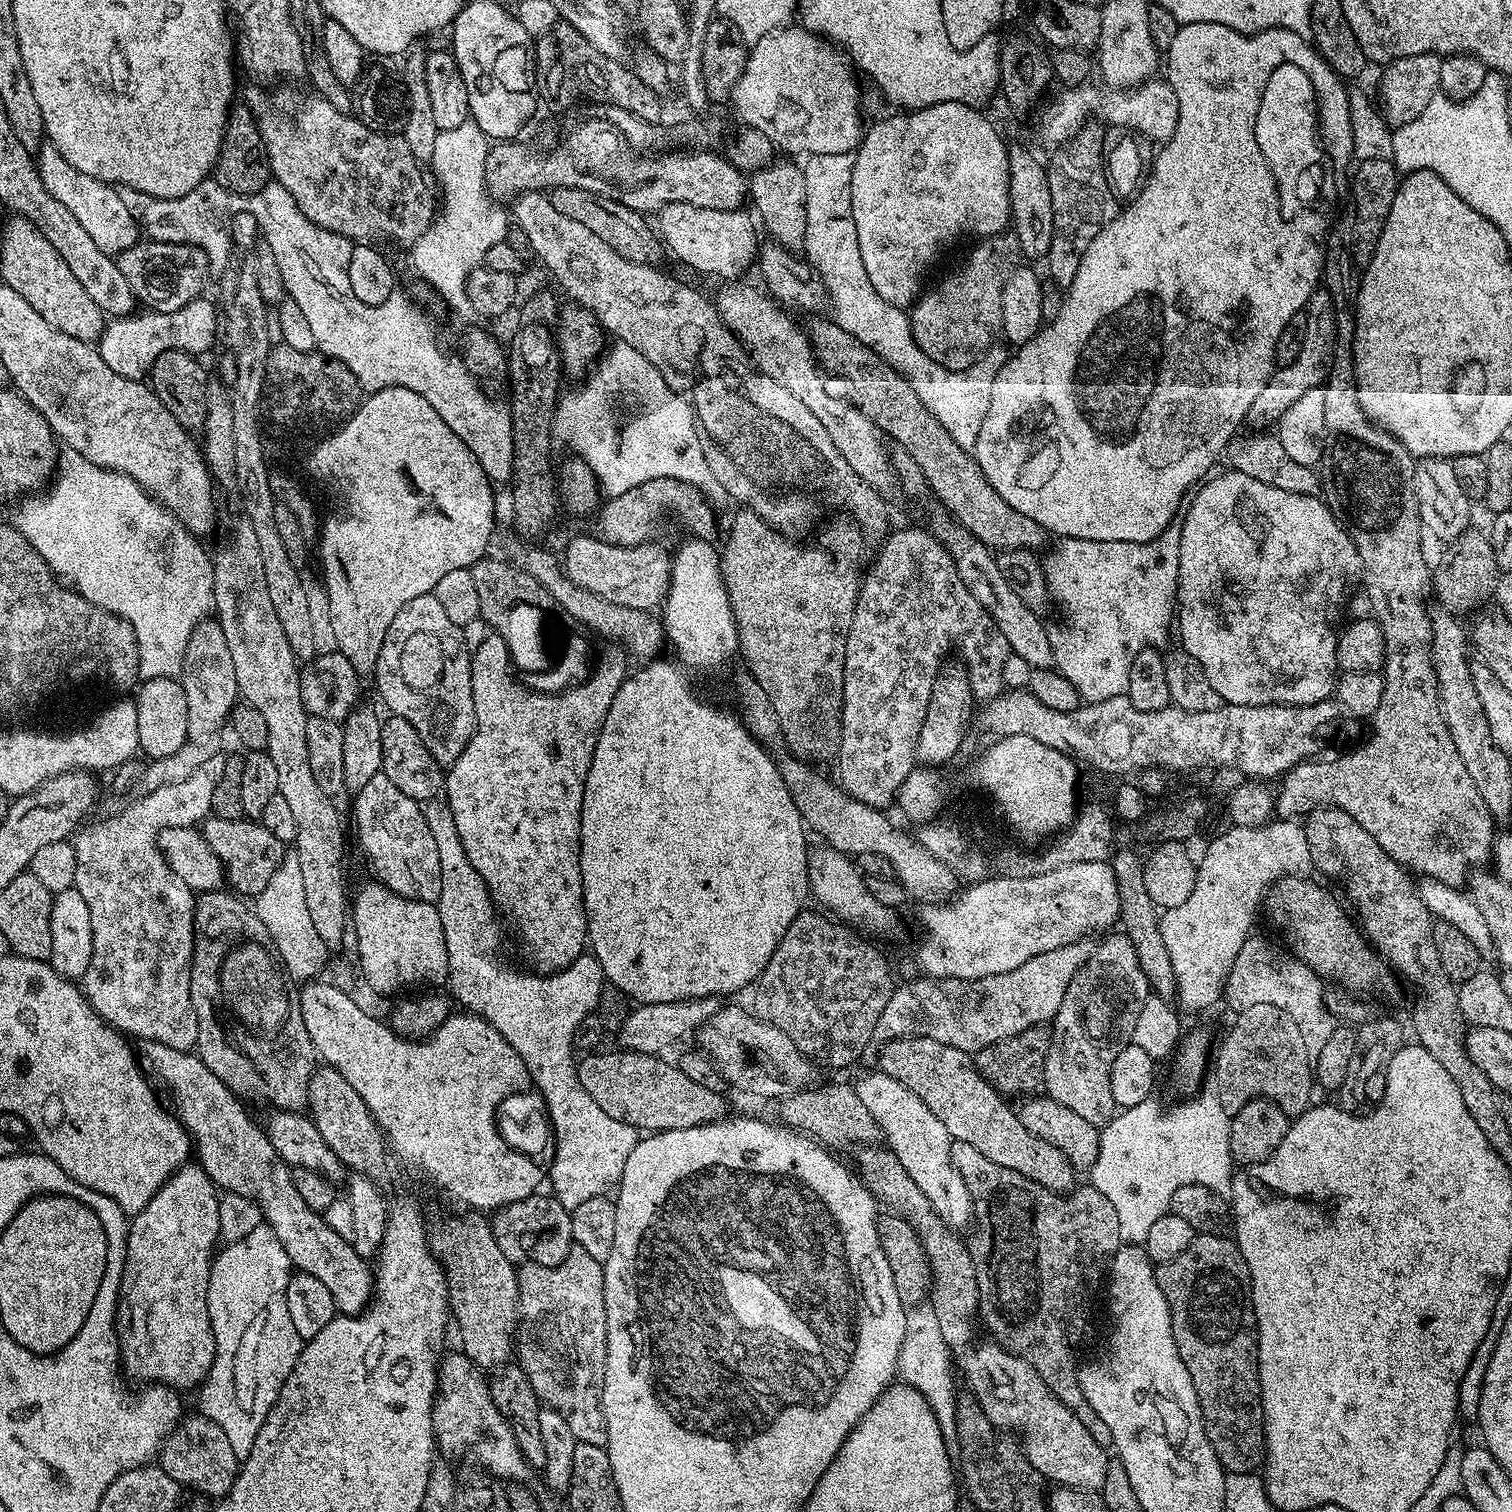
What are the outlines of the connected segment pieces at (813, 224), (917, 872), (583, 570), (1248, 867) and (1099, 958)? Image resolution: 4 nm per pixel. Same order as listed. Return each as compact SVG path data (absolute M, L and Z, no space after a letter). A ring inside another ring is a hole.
M808 156L805 161L802 167L806 178L807 222L802 252L815 275L824 283L830 308L832 304L836 311L835 323L911 380L914 394L918 394L926 410L930 410L930 414L946 426L950 438L954 438L958 446L975 449L978 430L982 430L982 418L986 418L986 410L990 406L993 373L977 366L962 372L951 372L921 350L912 333L909 313L886 302L886 298L870 286L870 278L866 278L866 266L862 266L862 250L858 250L858 230L854 226L850 202L852 156Z
M795 754L785 755L778 760L782 782L786 782L805 825L811 831L813 828L824 839L821 841L826 842L827 847L852 858L859 858L862 854L878 854L888 859L890 866L894 866L896 879L900 881L900 885L906 889L913 901L924 902L929 898L948 898L957 891L955 890L956 884L958 885L956 873L949 870L941 860L934 858L934 854L930 854L930 850L926 850L926 846L922 846L913 833L911 836L910 833L895 828L884 817L885 813L881 809L871 808L858 802L853 796L846 795L843 788L833 781L832 785L826 777L819 776L812 769L815 767L811 763L805 762Z
M594 534L576 536L565 546L564 556L562 552L562 567L580 588L590 590L618 606L652 612L663 605L672 577L673 553L656 543L647 542L627 548L608 544Z
M1273 819L1263 828L1228 829L1222 837L1211 837L1207 841L1209 856L1199 861L1196 869L1196 885L1182 906L1174 906L1160 916L1160 933L1172 952L1172 965L1176 979L1175 999L1180 1000L1181 1009L1200 1012L1211 1004L1220 1004L1224 994L1224 983L1242 944L1253 935L1252 919L1256 907L1266 896L1266 886L1289 874L1308 874L1313 871L1310 845L1306 843L1303 823L1296 820Z
M1123 934L1107 936L1103 937L1105 940L1101 944L1097 943L1093 947L1092 957L1082 965L1078 974L1070 978L1070 986L1066 986L1066 998L1062 998L1062 1006L1058 1006L1058 1014L1050 1022L1052 1041L1050 1054L1044 1059L1042 1085L1043 1091L1050 1098L1062 1102L1062 1106L1070 1106L1074 1114L1097 1126L1107 1124L1118 1111L1111 1097L1111 1063L1124 1047L1133 1043L1132 1035L1138 1016L1150 995L1148 979L1138 962L1138 954L1130 938Z

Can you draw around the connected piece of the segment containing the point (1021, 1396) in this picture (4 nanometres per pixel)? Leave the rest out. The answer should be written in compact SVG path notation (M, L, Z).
M864 1146L859 1149L860 1152L860 1168L858 1167L858 1175L864 1181L864 1185L868 1187L869 1192L876 1197L881 1205L889 1204L891 1211L897 1216L901 1216L905 1222L918 1234L918 1238L922 1242L922 1250L926 1250L926 1258L930 1262L930 1270L932 1271L932 1291L930 1293L930 1303L934 1314L938 1318L938 1327L942 1329L942 1338L946 1338L946 1346L949 1353L953 1357L958 1358L958 1366L964 1370L964 1380L968 1383L970 1391L976 1395L975 1403L978 1405L980 1411L988 1419L995 1429L1012 1430L1020 1434L1020 1444L1024 1447L1022 1450L1023 1459L1028 1461L1028 1464L1034 1470L1038 1470L1038 1474L1044 1477L1045 1481L1051 1482L1053 1485L1061 1488L1077 1488L1078 1490L1086 1490L1087 1492L1099 1492L1102 1482L1106 1482L1106 1470L1108 1469L1108 1461L1110 1459L1109 1453L1106 1454L1105 1445L1094 1442L1094 1434L1090 1434L1090 1430L1086 1430L1086 1426L1082 1426L1082 1422L1069 1410L1060 1399L1052 1393L1046 1386L1044 1379L1040 1377L1036 1368L1030 1366L1027 1362L1021 1359L1020 1356L1013 1355L1007 1348L1002 1347L997 1342L987 1342L988 1344L972 1344L972 1339L976 1336L976 1328L978 1332L978 1313L980 1310L980 1295L978 1294L978 1278L976 1277L976 1267L974 1266L974 1258L972 1257L972 1249L967 1243L964 1244L959 1240L957 1233L953 1229L948 1228L942 1222L942 1218L938 1218L938 1214L934 1210L934 1206L930 1206L930 1198L926 1198L926 1194L922 1194L922 1190L918 1190L917 1184L914 1183L914 1178L910 1178L910 1174L906 1174L906 1170L902 1170L902 1162L898 1162L898 1158L892 1152L889 1152L884 1146Z

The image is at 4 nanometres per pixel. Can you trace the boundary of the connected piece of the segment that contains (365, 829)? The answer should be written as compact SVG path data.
M383 770L374 774L353 800L356 836L369 856L369 866L376 871L375 879L400 896L435 904L442 894L442 866L438 866L438 845L426 826L423 807L414 798L406 798Z

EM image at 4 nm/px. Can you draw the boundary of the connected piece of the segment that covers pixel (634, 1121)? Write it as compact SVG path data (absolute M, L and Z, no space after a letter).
M619 1051L592 1052L577 1063L579 1082L611 1118L629 1124L641 1133L651 1134L715 1124L729 1115L729 1097L725 1093L698 1086L698 1082L686 1078L675 1063L667 1064L656 1054Z

